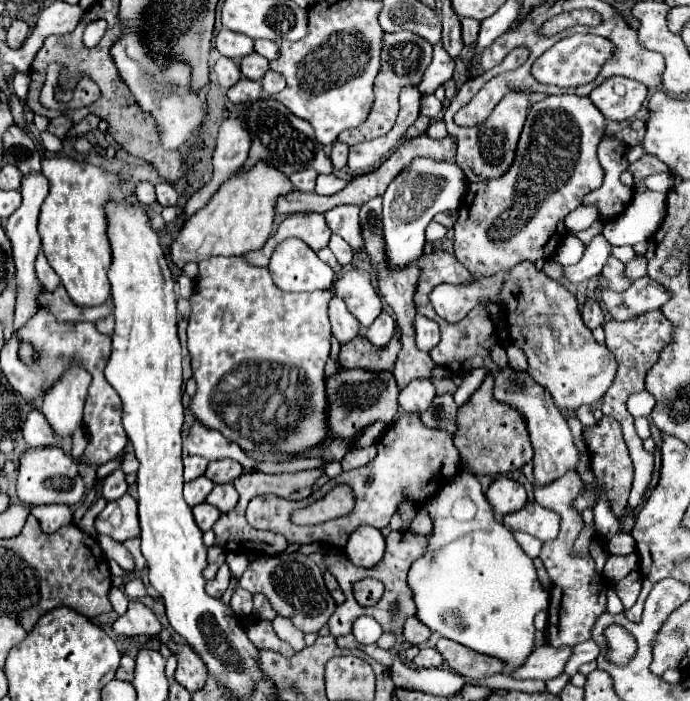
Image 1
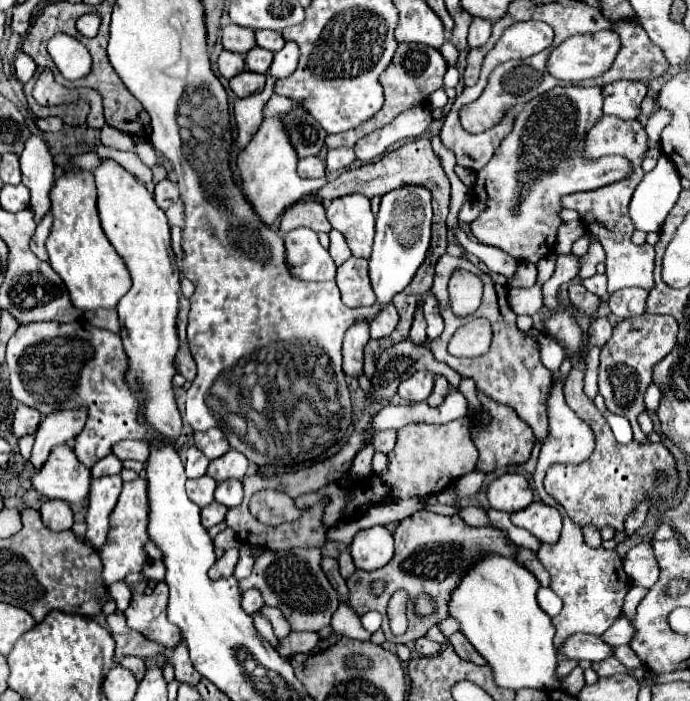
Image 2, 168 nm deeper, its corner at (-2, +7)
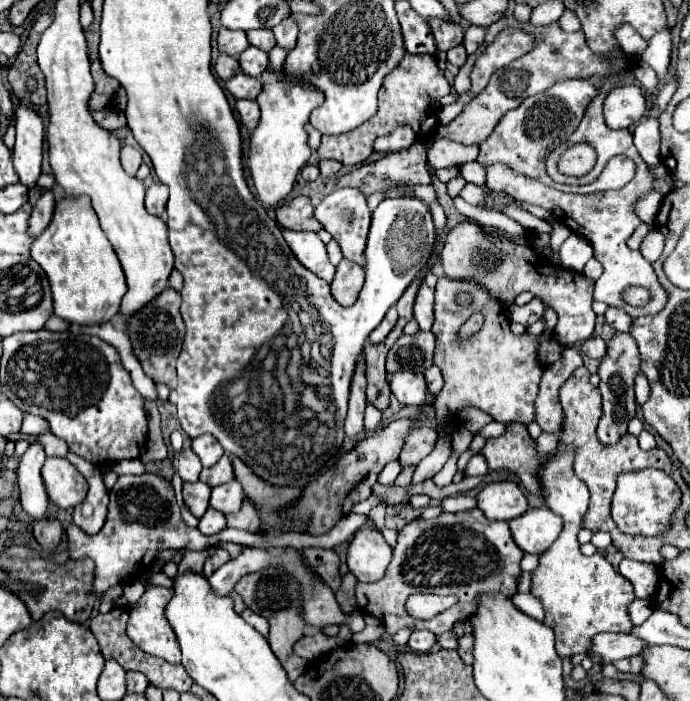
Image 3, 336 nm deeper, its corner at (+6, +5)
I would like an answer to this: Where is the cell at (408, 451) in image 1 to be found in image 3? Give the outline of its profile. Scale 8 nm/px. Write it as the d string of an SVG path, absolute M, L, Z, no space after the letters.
M427 426L411 428L411 432L405 438L403 450L399 454L401 468L419 464L437 446L437 440L439 440L439 436L437 436L437 432L433 428L427 428Z

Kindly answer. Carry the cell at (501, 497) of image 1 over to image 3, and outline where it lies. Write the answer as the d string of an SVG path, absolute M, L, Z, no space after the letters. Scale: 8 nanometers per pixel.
M511 480L485 484L477 494L477 506L489 520L513 520L529 508L521 488Z

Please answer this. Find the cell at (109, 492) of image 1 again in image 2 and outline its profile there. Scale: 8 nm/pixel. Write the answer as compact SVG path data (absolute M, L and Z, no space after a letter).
M101 476L91 480L91 494L89 494L89 508L85 516L87 524L87 542L93 548L99 548L109 530L109 516L117 504L121 492L121 476Z

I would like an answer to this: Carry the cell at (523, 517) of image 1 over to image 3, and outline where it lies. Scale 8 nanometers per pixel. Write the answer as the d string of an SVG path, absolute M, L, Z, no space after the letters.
M529 508L525 514L509 520L509 528L523 552L543 554L557 540L563 522L549 508Z

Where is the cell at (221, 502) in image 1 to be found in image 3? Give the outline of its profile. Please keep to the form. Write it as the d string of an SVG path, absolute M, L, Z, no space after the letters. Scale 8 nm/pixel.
M237 480L227 482L225 486L215 486L211 492L211 506L223 514L237 512L241 508L245 494L241 490L241 484Z

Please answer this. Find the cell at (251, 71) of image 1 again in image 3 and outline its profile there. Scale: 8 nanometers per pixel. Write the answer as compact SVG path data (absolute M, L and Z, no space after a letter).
M249 46L241 56L239 56L239 66L245 74L249 76L261 76L261 72L269 66L269 58L263 50Z

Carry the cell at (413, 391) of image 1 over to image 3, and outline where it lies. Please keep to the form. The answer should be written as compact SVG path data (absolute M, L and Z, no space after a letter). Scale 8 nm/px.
M397 372L391 378L391 394L401 402L401 404L413 404L421 406L427 398L427 384L423 374L415 372Z

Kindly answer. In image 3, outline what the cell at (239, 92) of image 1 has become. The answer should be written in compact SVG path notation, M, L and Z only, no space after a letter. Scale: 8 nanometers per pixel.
M243 72L235 74L233 78L229 78L225 82L225 88L239 100L239 98L247 98L247 100L255 100L261 92L261 80L247 76Z

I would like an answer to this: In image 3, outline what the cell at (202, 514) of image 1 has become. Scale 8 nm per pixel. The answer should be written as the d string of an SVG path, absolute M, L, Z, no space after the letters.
M209 508L201 518L199 518L199 530L203 532L203 534L215 534L215 532L219 532L219 530L223 530L225 528L225 516L219 512L219 510L213 510L213 508Z

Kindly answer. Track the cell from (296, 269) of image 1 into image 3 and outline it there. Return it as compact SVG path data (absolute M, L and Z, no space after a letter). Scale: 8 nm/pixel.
M283 230L283 238L293 250L295 258L307 268L313 270L319 278L331 284L335 266L327 258L325 244L315 232L293 232L293 230Z

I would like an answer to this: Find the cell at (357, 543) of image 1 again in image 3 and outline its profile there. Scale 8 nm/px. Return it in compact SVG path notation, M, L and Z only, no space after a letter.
M363 526L357 530L347 548L347 568L359 582L377 582L383 578L391 560L391 546L377 528Z

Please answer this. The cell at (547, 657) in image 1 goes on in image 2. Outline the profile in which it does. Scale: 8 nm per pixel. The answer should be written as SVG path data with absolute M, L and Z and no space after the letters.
M577 634L571 636L565 646L559 650L561 656L565 658L577 658L577 660L591 660L591 662L601 662L611 658L615 652L613 646L609 646L603 638L593 636L593 634Z

